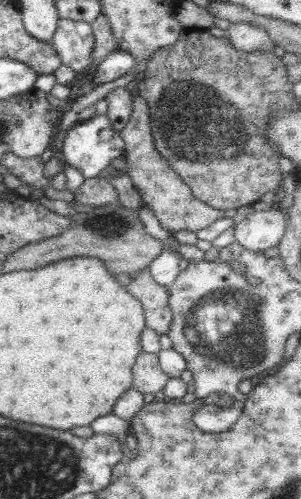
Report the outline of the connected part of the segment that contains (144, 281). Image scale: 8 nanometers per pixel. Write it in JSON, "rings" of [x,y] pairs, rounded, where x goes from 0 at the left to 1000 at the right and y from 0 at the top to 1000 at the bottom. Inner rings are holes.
{"rings":[[[502,537],[439,551],[425,579],[482,611],[492,653],[525,671],[558,669],[575,651],[565,581],[512,563]]]}

